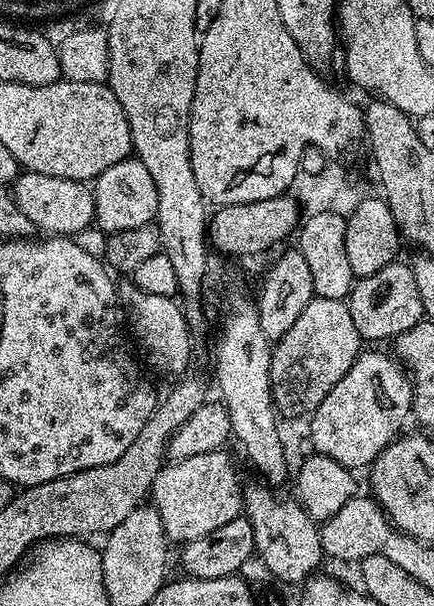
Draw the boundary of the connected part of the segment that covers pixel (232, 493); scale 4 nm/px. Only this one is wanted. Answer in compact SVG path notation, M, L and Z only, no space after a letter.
M222 449L198 453L195 457L169 461L162 466L153 482L151 506L162 518L166 539L184 545L215 533L219 525L227 525L227 521L235 521L242 514L243 482L227 452Z

